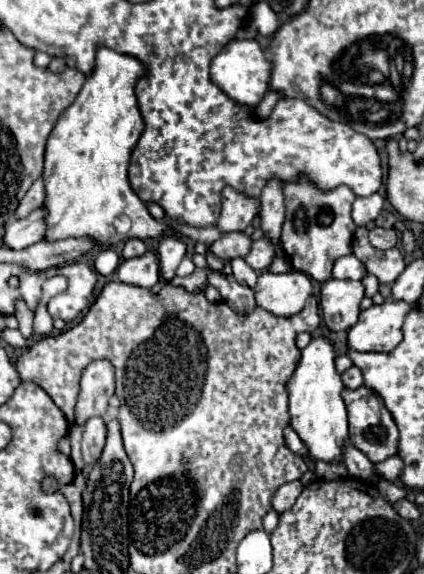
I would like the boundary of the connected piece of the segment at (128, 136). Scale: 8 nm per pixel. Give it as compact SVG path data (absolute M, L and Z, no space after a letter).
M98 47L92 73L86 77L74 103L58 117L46 143L44 207L48 209L48 241L92 237L98 243L116 245L130 237L130 233L118 233L114 227L118 215L128 215L132 221L132 237L138 239L158 237L170 231L170 227L158 223L148 213L128 181L130 155L144 131L144 119L134 95L134 87L144 75L146 67L138 59L108 47Z

